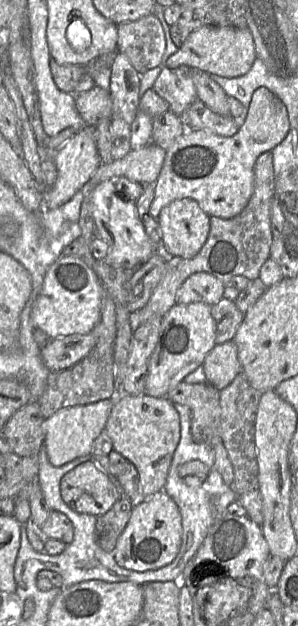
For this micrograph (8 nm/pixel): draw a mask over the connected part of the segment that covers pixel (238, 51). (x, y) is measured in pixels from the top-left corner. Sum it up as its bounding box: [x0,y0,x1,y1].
[165,26,257,78]

